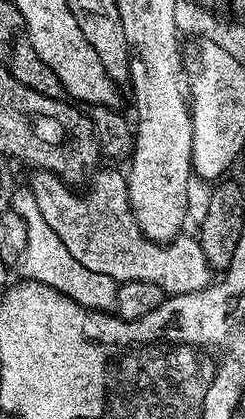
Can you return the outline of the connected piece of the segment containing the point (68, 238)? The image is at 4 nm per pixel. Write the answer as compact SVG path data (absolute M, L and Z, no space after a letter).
M102 169L90 178L86 186L87 201L78 197L72 186L53 173L35 171L30 174L29 187L37 199L37 207L41 207L45 223L49 223L61 243L65 243L65 251L69 251L81 267L89 267L89 271L97 271L97 275L109 275L109 279L116 283L153 283L167 295L201 291L212 284L213 270L198 240L184 235L166 243L149 240L131 209L126 176L115 169Z

